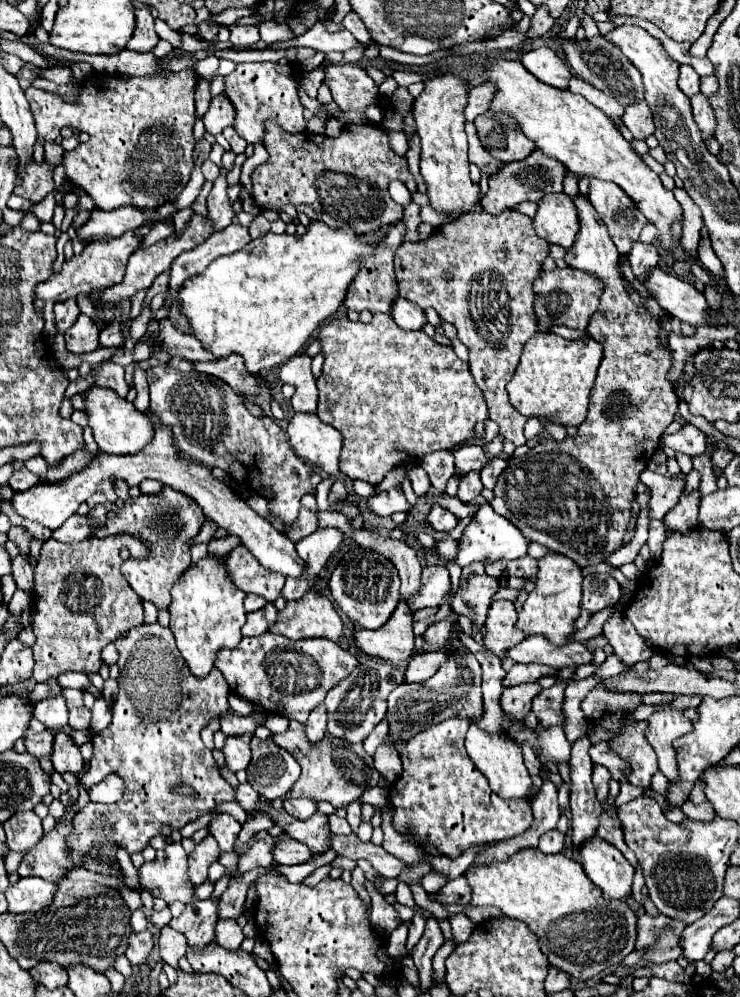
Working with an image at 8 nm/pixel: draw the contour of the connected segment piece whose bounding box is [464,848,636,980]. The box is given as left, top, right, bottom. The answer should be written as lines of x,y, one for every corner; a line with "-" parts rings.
524,848
506,862
470,866
464,872
472,888
472,906
494,906
506,916
522,920
538,936
542,954
550,964
578,980
618,966
636,944
636,914
626,902
606,902
590,882
580,862
566,854
544,854

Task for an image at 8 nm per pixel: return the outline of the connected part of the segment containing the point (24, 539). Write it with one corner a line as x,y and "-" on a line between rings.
12,526
10,530
8,530
8,538
10,540
14,540
18,546
20,546
20,554
26,554
28,550
28,538
30,538
30,534
24,530
24,528
16,528
16,526

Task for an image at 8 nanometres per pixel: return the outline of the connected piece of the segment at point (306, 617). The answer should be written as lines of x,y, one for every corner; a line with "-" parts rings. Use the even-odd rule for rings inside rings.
306,592
302,600
288,602
278,620
270,626
272,634
282,634
288,640
328,638
338,642
344,634
344,622
334,604
316,592

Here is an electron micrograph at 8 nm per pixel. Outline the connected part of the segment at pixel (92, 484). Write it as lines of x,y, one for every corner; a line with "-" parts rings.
150,414
150,420
154,424
156,434
154,434
152,444
148,444
142,452
130,454
130,456
98,454
84,470
80,470
64,480
58,480
58,484
38,484
38,488
30,488
26,492
16,492
12,498
16,512
28,520
36,520
42,526
54,530
54,528
60,528
64,524
64,520
70,518
78,510
78,506
96,492
102,492
110,502
116,502
114,480
122,478
130,486
136,486
146,478
154,478
154,480
168,484
170,488
174,488
178,492
184,492
192,500
196,500
196,504
202,508
202,512
210,520
214,520
220,528
224,528
232,536
240,538
242,546
246,546
264,568
268,568
270,572
278,572
282,576
302,578
306,572
306,562
298,556
294,542
286,534
276,530
266,518
258,516
234,490
230,490
228,484
214,480
210,476
210,468
206,468
202,464
190,464
186,460
180,460
178,450
172,444
170,428
160,424
160,420
152,414

